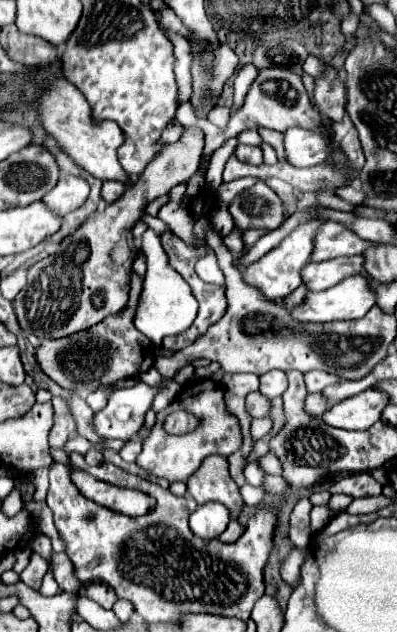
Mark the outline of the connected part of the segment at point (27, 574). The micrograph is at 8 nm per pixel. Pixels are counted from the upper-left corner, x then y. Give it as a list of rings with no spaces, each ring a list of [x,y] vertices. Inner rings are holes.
[[[32,554],[26,570],[20,574],[20,580],[22,580],[26,586],[38,590],[40,584],[42,584],[42,578],[44,578],[44,574],[46,574],[46,570],[48,570],[48,562],[46,562],[40,554]]]

